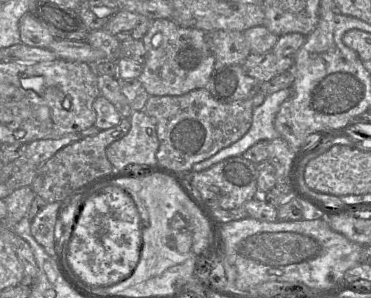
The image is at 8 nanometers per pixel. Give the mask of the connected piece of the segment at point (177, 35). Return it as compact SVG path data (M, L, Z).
M172 19L152 21L142 38L147 59L138 77L149 96L181 96L206 87L215 69L215 58L199 29L181 27Z

